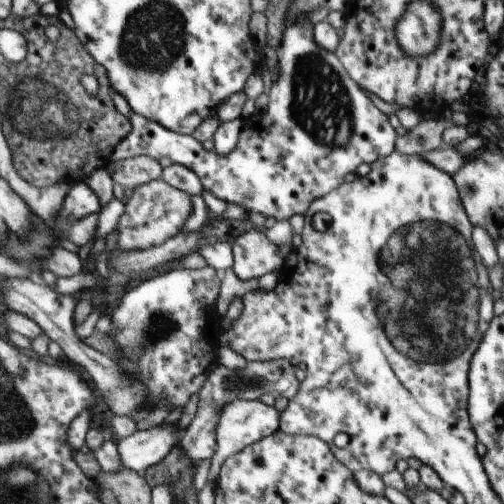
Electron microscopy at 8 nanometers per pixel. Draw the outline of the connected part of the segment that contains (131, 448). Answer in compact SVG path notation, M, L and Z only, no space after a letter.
M174 416L159 427L135 431L131 436L119 439L117 452L123 469L138 473L160 463L178 445L183 432L176 430L175 420Z

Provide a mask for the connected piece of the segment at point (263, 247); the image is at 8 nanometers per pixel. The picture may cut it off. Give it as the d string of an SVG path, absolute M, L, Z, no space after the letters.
M251 230L234 238L233 272L242 281L258 279L285 265L279 247L268 240L264 233Z

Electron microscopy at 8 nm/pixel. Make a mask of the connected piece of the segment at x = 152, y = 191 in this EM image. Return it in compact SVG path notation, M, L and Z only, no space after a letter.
M161 179L152 180L121 195L125 200L124 213L115 229L118 233L117 250L121 252L142 251L162 245L184 229L193 210L190 195Z

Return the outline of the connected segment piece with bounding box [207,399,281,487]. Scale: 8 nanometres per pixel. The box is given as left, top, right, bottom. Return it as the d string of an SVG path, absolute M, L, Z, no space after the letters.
M236 400L224 406L216 428L217 449L211 459L211 469L208 476L208 484L215 487L218 470L224 462L234 454L241 452L246 446L255 444L279 431L279 419L281 414L272 406L266 406L260 400Z

